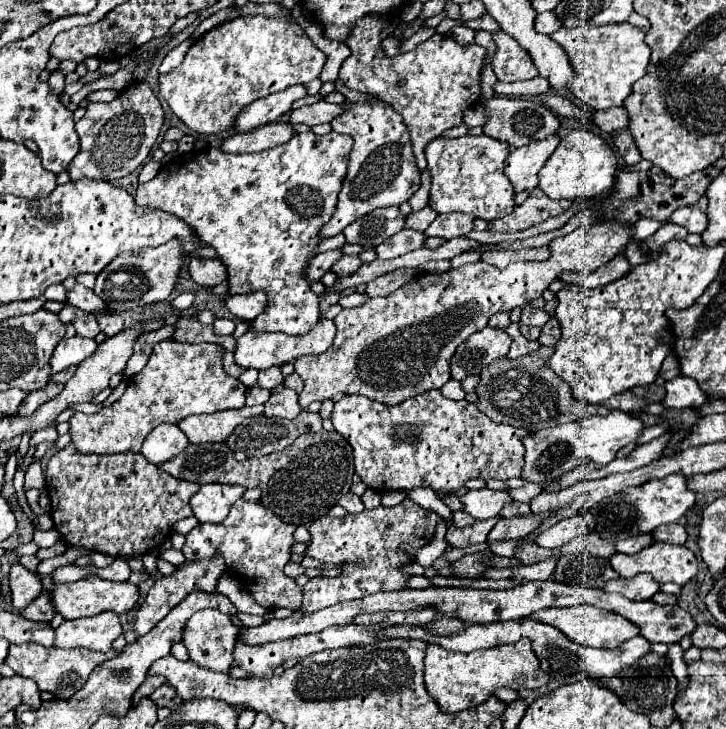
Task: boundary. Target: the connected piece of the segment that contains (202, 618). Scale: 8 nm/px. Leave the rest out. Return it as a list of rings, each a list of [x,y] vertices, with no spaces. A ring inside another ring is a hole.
[[[199,610],[195,612],[187,626],[185,626],[185,636],[183,636],[183,644],[189,650],[189,656],[195,664],[213,670],[213,672],[229,672],[231,664],[233,664],[233,648],[235,648],[235,640],[237,640],[239,628],[231,622],[231,618],[219,610]]]

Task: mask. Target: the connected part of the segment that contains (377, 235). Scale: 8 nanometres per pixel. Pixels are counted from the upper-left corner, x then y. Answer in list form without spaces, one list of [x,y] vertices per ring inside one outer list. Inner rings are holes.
[[[389,206],[383,210],[373,210],[371,214],[355,220],[351,226],[343,230],[343,234],[349,244],[375,248],[393,234],[397,234],[403,228],[403,222],[405,216],[399,212],[399,208]]]

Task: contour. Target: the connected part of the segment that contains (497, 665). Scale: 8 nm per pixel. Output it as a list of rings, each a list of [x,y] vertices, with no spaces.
[[[519,640],[515,644],[501,644],[487,650],[473,650],[469,654],[445,650],[439,644],[427,644],[425,670],[427,692],[435,698],[443,712],[461,712],[475,708],[493,696],[495,688],[539,688],[549,682],[549,676],[539,668],[539,660],[531,648],[531,642]]]

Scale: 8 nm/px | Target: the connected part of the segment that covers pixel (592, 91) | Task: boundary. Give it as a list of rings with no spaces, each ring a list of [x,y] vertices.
[[[631,24],[615,26],[579,26],[579,28],[559,28],[551,34],[567,54],[569,64],[575,70],[573,80],[567,82],[581,102],[593,110],[607,110],[613,106],[623,106],[623,100],[631,94],[633,84],[643,78],[649,64],[649,46],[645,44],[645,34]]]

